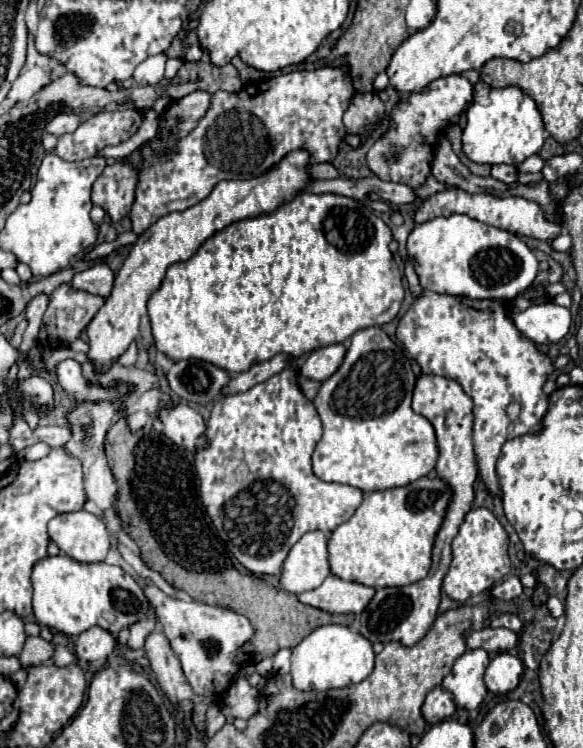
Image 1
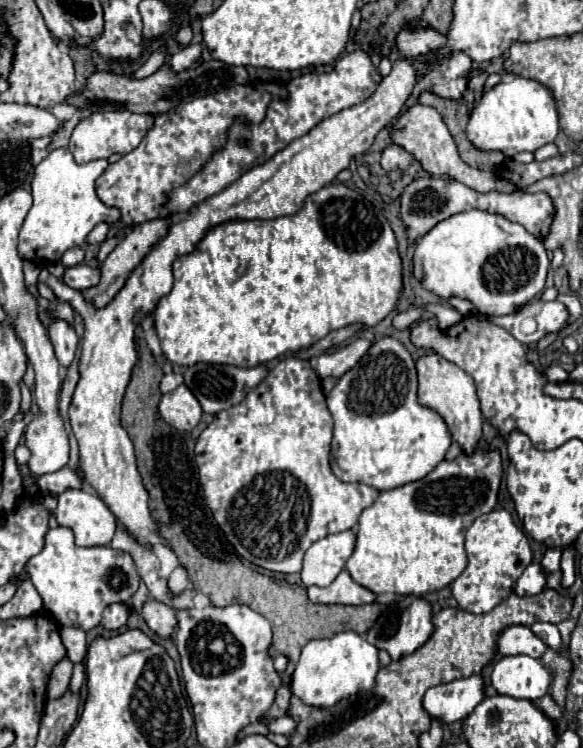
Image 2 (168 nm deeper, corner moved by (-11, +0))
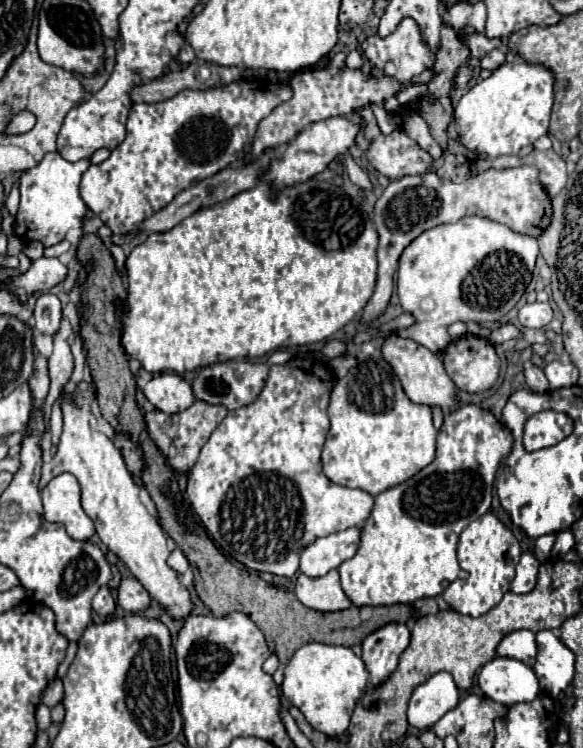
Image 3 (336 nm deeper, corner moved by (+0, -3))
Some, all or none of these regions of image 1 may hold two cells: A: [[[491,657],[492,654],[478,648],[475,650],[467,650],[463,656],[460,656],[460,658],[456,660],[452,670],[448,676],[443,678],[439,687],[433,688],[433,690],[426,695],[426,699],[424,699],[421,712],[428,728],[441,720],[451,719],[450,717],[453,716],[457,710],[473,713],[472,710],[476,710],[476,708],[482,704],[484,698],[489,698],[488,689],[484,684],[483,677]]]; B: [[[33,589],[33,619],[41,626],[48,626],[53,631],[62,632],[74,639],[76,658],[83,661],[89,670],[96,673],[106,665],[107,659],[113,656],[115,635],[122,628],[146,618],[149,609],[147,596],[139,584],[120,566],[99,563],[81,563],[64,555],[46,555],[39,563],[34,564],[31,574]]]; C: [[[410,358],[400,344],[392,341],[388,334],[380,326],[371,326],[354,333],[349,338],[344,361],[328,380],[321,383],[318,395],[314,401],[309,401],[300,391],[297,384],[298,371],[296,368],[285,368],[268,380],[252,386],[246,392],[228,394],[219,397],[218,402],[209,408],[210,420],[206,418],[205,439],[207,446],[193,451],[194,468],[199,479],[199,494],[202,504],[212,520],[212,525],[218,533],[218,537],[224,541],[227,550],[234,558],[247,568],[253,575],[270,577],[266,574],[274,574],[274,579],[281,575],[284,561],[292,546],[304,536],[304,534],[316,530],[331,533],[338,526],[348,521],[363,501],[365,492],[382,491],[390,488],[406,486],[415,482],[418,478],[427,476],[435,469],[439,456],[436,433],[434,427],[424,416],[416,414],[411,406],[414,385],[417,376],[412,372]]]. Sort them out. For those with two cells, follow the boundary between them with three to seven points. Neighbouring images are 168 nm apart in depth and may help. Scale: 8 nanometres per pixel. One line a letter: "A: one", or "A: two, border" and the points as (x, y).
A: two, border (439, 687), (451, 696), (457, 709)
B: two, border (115, 634), (106, 627), (91, 626), (73, 638)
C: two, border (313, 401), (322, 432), (311, 455), (312, 470), (325, 481), (353, 485), (364, 493)

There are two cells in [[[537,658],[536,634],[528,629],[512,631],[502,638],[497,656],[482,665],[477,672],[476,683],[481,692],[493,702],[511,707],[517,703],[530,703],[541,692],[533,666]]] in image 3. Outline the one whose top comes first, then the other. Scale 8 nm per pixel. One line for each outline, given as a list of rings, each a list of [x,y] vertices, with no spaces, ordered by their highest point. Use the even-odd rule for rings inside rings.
[[[528,629],[508,633],[498,644],[497,656],[519,659],[533,667],[537,658],[536,634]]]
[[[496,656],[482,665],[475,682],[484,696],[507,707],[530,703],[541,692],[533,667],[510,657]]]

